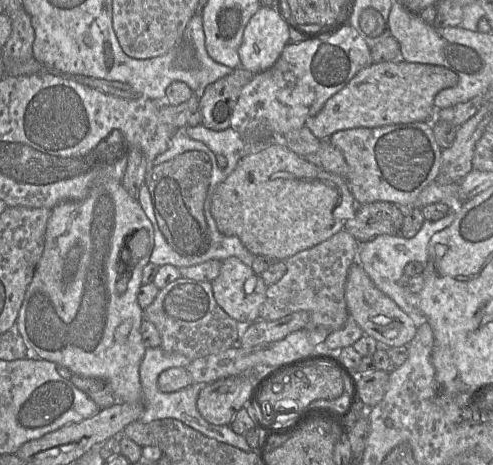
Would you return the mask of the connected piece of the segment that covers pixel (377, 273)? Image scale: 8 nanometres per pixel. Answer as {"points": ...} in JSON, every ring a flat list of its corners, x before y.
{"points":[[452,210,449,214,437,221,424,221,419,232,412,238,405,238,400,234,390,235,381,234,367,242,359,242,357,262,363,267,377,288,379,288,388,297,393,299,396,304,410,317,417,322,427,322,424,314,414,304,414,294,402,286,401,277,404,274,404,268,410,261,418,261,426,264,428,260,428,245,430,238,438,231,441,231,451,225,455,218,455,212]]}

